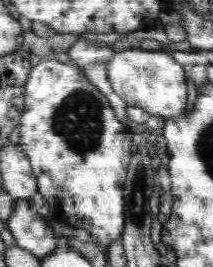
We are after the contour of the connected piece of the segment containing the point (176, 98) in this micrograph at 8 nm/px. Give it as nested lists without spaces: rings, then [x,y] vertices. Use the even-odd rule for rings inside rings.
[[[135,44],[122,45],[106,62],[108,81],[128,107],[140,107],[158,118],[178,117],[188,103],[184,66],[163,51],[144,51]]]

